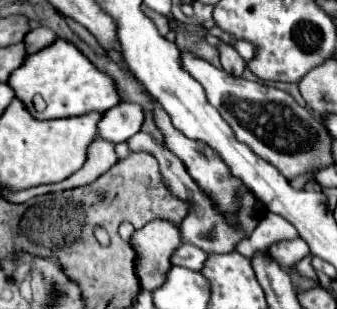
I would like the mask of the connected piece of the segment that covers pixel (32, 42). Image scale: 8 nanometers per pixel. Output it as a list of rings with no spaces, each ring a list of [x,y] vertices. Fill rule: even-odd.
[[[35,28],[25,36],[25,44],[29,48],[29,52],[39,52],[41,48],[51,46],[57,40],[57,34],[51,28]]]

